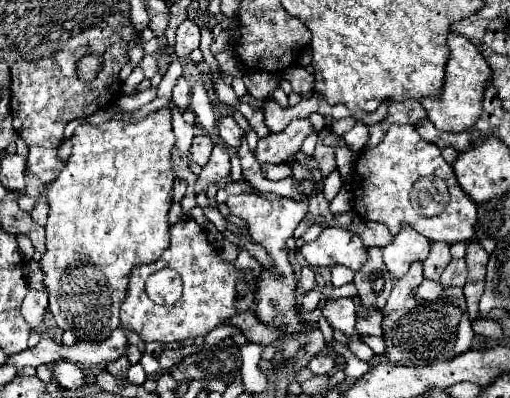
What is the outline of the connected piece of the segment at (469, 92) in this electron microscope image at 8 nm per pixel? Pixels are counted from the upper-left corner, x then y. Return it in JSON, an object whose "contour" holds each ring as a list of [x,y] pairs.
{"contour":[[[450,33],[448,45],[450,45],[450,59],[446,65],[446,83],[442,89],[442,99],[424,99],[420,103],[426,109],[432,125],[436,125],[436,129],[462,133],[468,131],[480,117],[484,89],[492,81],[492,69],[480,55],[480,51],[466,37]]]}

